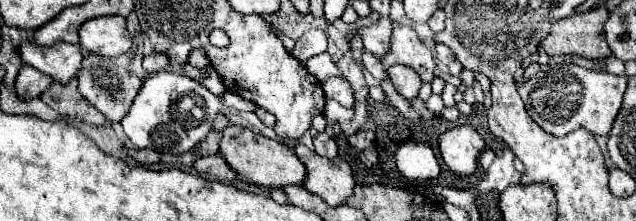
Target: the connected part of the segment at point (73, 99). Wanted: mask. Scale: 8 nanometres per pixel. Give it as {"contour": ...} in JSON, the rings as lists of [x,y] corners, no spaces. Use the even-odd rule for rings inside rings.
{"contour":[[[71,78],[71,82],[63,86],[61,82],[51,82],[51,86],[41,94],[41,100],[57,110],[61,118],[77,118],[81,122],[85,120],[95,127],[105,124],[105,116],[79,94],[77,78]]]}

